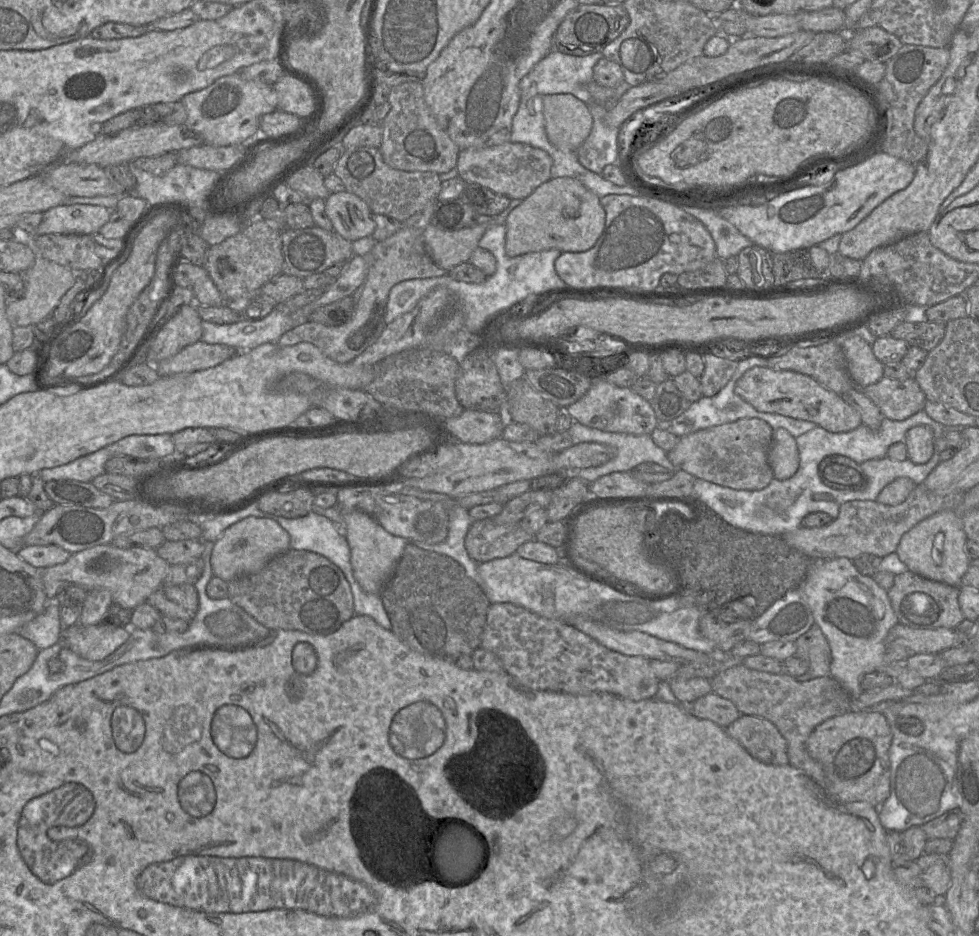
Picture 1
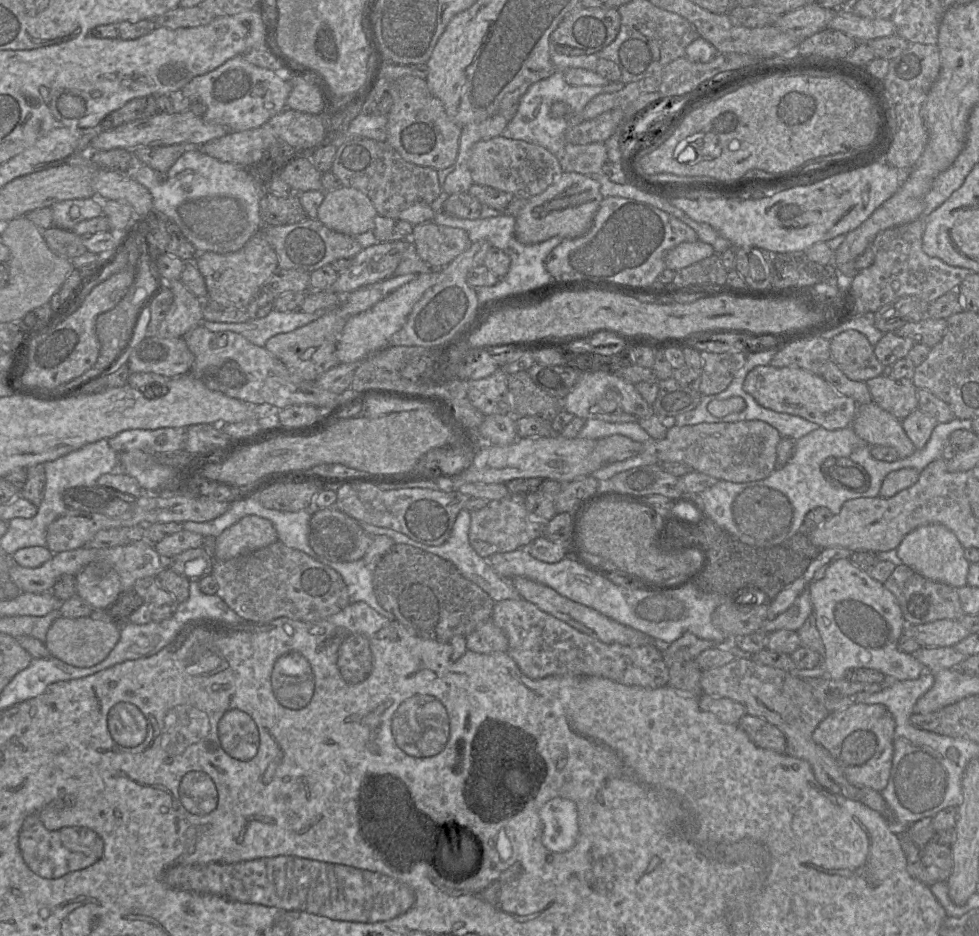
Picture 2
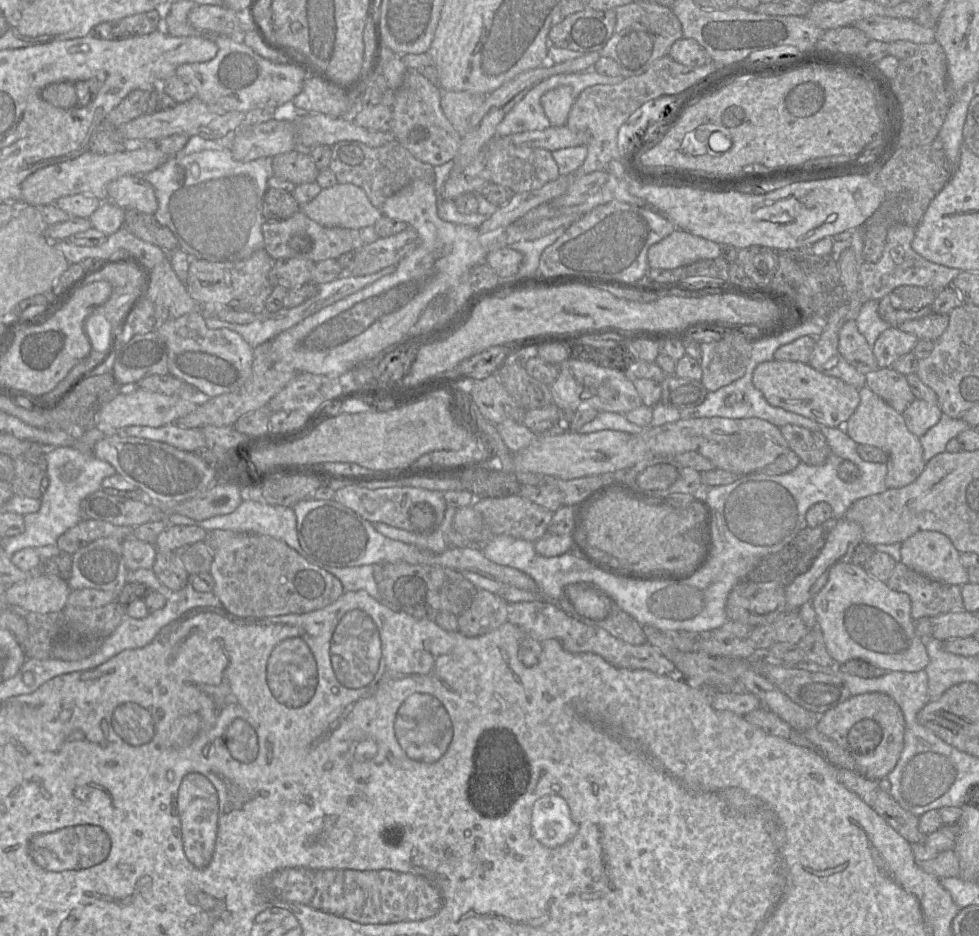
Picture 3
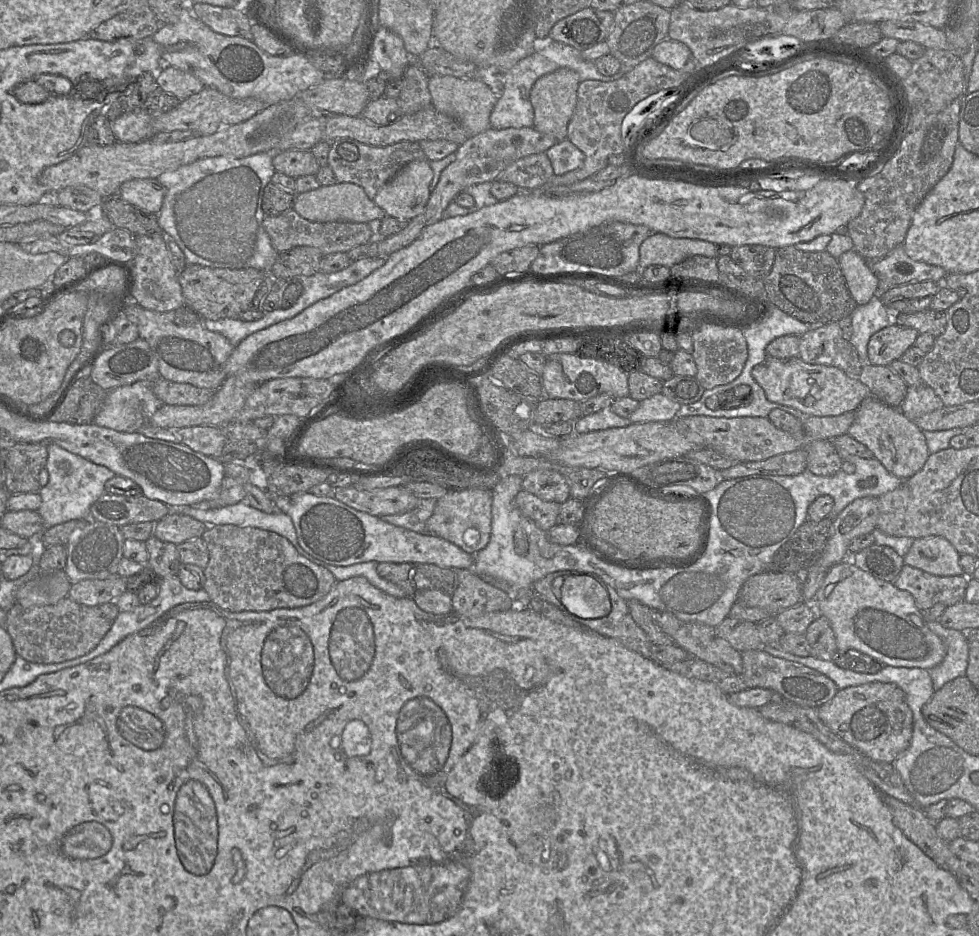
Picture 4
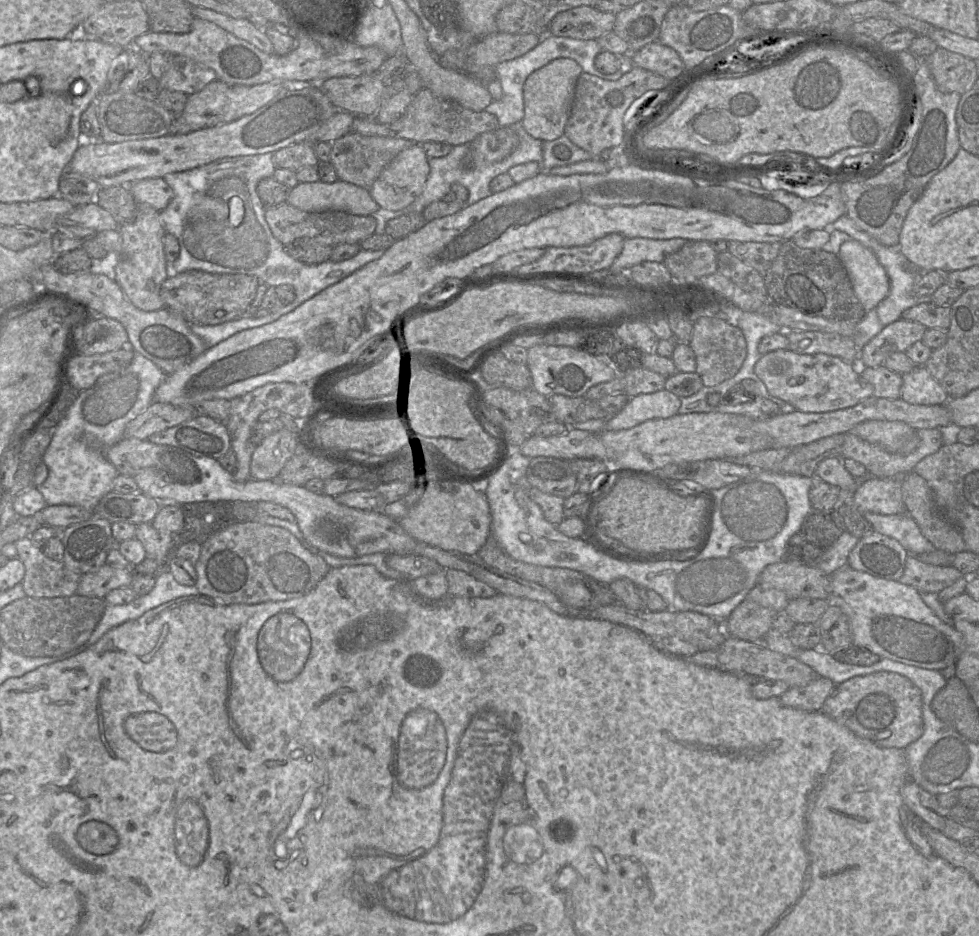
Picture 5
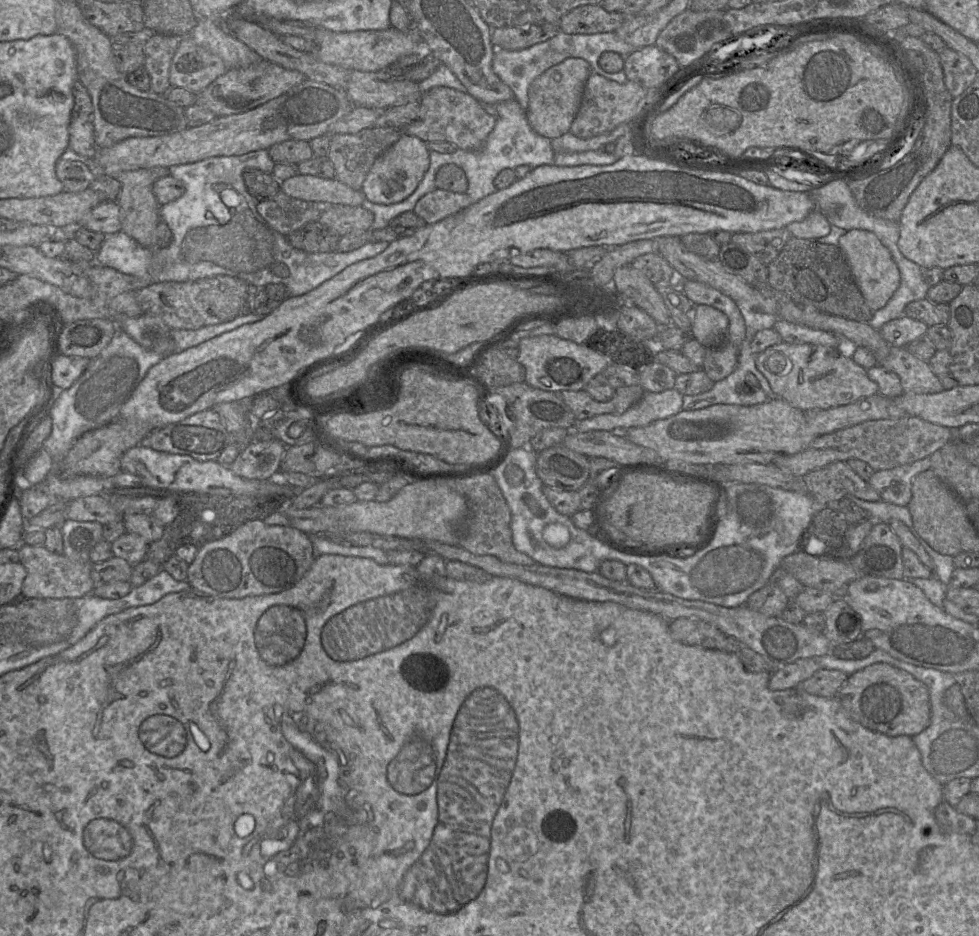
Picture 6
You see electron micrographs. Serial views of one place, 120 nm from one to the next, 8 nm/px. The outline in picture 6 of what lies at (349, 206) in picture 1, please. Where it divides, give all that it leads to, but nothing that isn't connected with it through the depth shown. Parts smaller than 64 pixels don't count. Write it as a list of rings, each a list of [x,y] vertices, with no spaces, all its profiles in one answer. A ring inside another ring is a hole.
[[[297,173],[279,182],[280,189],[285,194],[303,201],[361,206],[366,199],[361,191],[354,190],[334,178],[324,179],[317,175]]]

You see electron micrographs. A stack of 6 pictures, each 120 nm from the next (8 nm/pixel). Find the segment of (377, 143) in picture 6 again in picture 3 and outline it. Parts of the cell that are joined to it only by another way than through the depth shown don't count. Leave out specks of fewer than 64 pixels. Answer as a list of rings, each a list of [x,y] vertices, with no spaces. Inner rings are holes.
[[[396,140],[379,147],[369,147],[359,141],[340,141],[331,146],[328,168],[340,184],[351,183],[362,188],[371,204],[381,211],[387,198],[400,191],[414,180],[423,180],[431,185],[435,182],[432,165],[416,159]]]

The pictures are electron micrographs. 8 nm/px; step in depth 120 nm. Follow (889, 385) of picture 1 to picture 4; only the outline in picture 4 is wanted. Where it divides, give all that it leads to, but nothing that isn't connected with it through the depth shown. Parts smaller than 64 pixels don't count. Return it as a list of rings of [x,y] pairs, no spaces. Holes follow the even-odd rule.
[[[863,365],[859,380],[868,387],[870,395],[894,408],[900,408],[908,386],[889,366]]]

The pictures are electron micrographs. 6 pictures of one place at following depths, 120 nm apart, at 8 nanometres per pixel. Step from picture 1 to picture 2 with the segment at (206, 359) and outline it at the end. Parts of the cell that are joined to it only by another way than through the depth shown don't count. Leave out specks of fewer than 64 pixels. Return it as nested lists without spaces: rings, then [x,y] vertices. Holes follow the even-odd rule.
[[[145,337],[131,352],[127,365],[131,373],[156,373],[167,378],[188,374],[194,362],[184,338]]]

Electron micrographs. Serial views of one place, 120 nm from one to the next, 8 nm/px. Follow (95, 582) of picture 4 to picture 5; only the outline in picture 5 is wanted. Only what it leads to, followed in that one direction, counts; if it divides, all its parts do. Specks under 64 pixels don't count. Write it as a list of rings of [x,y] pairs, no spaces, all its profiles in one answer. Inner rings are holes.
[[[104,564],[81,576],[76,594],[104,598],[111,590],[131,586],[133,577],[134,573],[131,568]]]

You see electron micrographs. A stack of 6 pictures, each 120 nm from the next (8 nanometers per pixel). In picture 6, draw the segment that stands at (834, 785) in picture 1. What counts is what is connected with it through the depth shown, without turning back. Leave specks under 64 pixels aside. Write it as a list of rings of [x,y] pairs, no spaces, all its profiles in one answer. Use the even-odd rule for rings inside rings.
[[[876,663],[851,674],[836,696],[847,715],[865,728],[888,736],[913,737],[925,730],[931,719],[931,703],[928,687],[908,672],[887,663]]]

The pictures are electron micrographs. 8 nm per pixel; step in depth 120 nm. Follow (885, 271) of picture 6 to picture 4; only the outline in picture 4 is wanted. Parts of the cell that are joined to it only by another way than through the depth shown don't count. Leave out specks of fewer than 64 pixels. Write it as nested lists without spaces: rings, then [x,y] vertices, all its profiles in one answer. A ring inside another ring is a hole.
[[[854,249],[843,253],[839,264],[848,290],[857,306],[867,304],[875,295],[879,280],[873,273],[870,262]]]

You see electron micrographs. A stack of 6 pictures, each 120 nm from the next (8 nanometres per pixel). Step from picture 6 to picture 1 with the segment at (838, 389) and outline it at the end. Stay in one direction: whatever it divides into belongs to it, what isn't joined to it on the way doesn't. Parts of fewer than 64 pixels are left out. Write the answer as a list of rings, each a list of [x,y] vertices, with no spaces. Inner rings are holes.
[[[756,366],[746,371],[735,385],[735,393],[756,410],[809,421],[823,429],[842,433],[862,424],[860,413],[840,395],[825,388],[814,378],[795,371]]]

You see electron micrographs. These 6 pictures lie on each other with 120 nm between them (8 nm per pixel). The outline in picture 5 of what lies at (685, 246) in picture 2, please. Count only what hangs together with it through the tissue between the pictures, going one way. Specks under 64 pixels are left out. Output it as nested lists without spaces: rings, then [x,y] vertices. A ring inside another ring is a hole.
[[[625,238],[621,252],[609,269],[612,273],[621,273],[643,261],[663,262],[668,255],[680,250],[686,242],[687,240],[682,238]]]

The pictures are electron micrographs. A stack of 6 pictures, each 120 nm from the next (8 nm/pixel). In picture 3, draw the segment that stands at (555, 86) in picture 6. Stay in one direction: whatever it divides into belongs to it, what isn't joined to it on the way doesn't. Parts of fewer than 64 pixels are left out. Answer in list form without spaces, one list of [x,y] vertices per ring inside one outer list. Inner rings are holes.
[[[559,86],[551,89],[540,99],[541,106],[551,126],[555,127],[566,125],[574,102],[574,93],[570,86]]]

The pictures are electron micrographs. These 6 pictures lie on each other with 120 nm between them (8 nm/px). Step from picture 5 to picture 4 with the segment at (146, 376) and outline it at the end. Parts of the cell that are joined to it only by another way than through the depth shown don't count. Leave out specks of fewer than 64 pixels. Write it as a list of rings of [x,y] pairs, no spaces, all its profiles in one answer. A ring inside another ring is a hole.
[[[138,381],[108,391],[93,423],[119,432],[137,431],[163,404],[153,393],[151,382]],[[56,444],[47,445],[47,452],[46,469],[49,481],[39,490],[42,503],[37,510],[43,519],[44,530],[70,520],[88,519],[91,505],[106,492],[106,481],[116,474],[109,468],[95,464]]]

